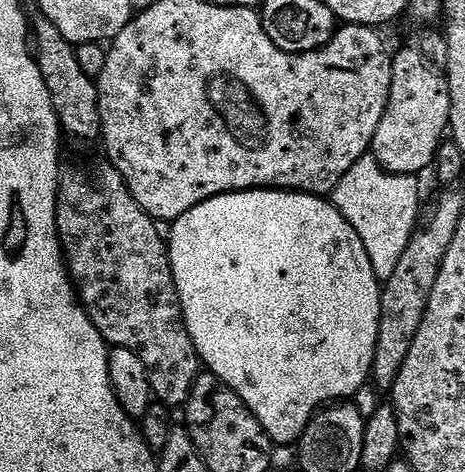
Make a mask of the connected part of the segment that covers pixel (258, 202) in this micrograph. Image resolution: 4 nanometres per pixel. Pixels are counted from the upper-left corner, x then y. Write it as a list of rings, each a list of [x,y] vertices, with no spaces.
[[[275,188],[219,194],[190,208],[181,218],[171,223],[171,234],[166,239],[166,245],[168,262],[172,266],[172,279],[176,285],[176,301],[180,303],[180,317],[184,319],[184,327],[188,329],[196,355],[200,357],[207,373],[213,374],[222,385],[244,401],[244,406],[255,416],[273,443],[295,443],[299,439],[302,424],[321,407],[337,400],[351,399],[358,391],[365,389],[372,372],[374,348],[378,340],[382,282],[372,271],[356,229],[340,215],[331,201],[314,194]]]

